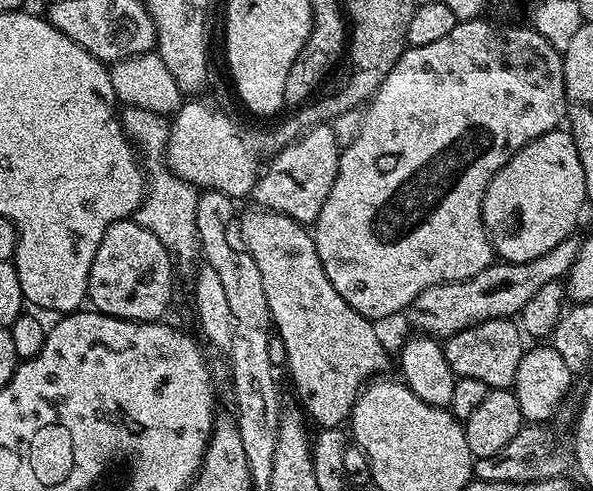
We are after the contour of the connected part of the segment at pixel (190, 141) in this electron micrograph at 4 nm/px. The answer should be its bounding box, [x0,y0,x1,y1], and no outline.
[167,100,261,200]

